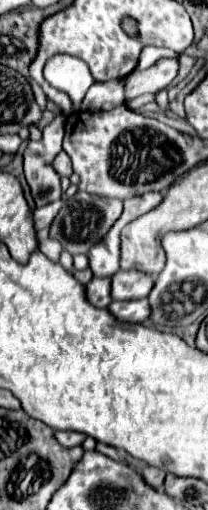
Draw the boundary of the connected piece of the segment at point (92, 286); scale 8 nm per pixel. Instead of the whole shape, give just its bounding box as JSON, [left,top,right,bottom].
[88,278,112,308]

